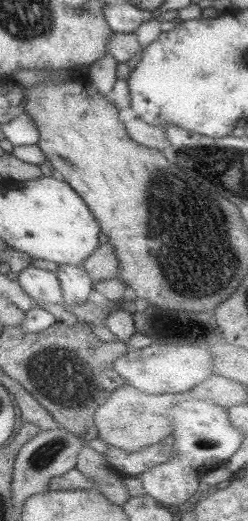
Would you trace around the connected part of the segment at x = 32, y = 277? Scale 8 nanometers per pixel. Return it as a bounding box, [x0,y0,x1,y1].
[18,265,64,306]

